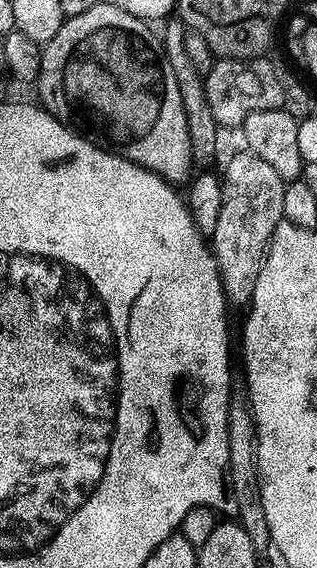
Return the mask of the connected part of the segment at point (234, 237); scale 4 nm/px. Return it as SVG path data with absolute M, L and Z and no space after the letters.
M252 153L232 156L225 163L226 175L221 175L223 204L212 235L214 258L222 274L222 287L227 303L245 307L254 296L254 288L266 248L278 223L283 221L284 188L286 182L276 168Z

